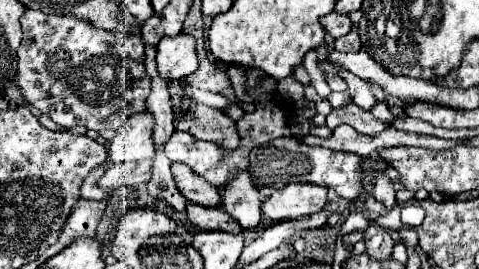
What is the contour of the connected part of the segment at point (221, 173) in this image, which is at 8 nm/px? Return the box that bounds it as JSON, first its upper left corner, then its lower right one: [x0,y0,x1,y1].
[164,130,248,188]

